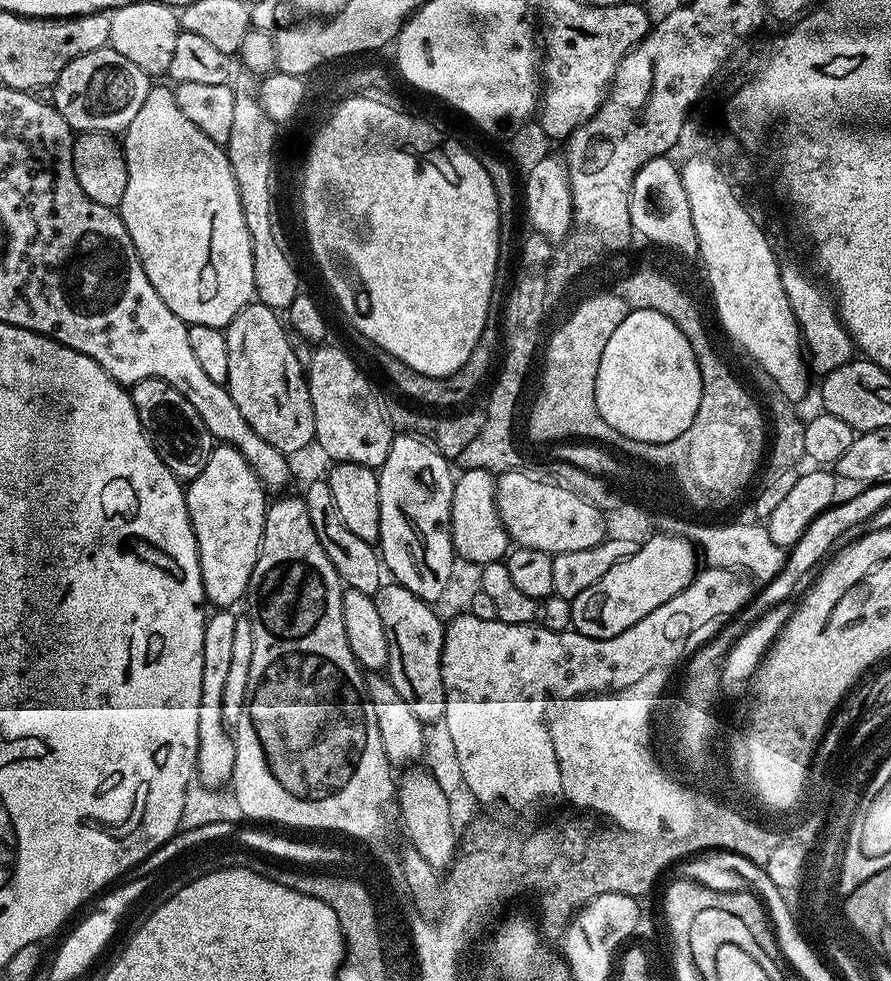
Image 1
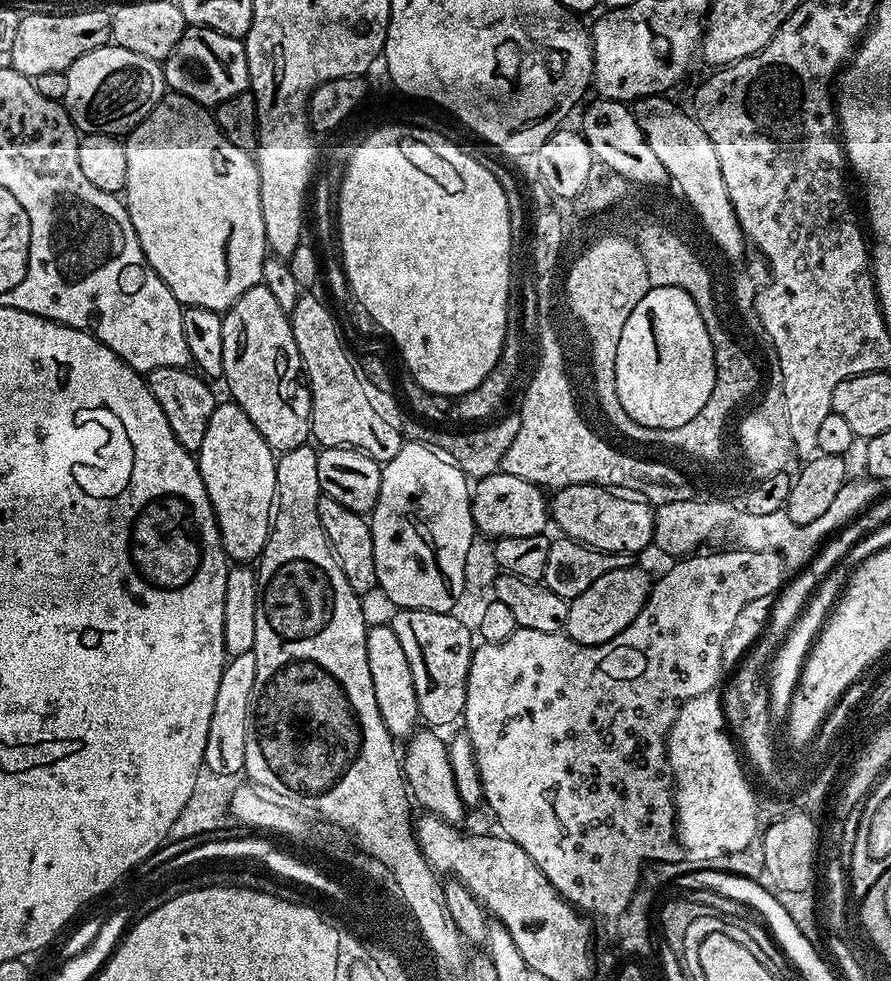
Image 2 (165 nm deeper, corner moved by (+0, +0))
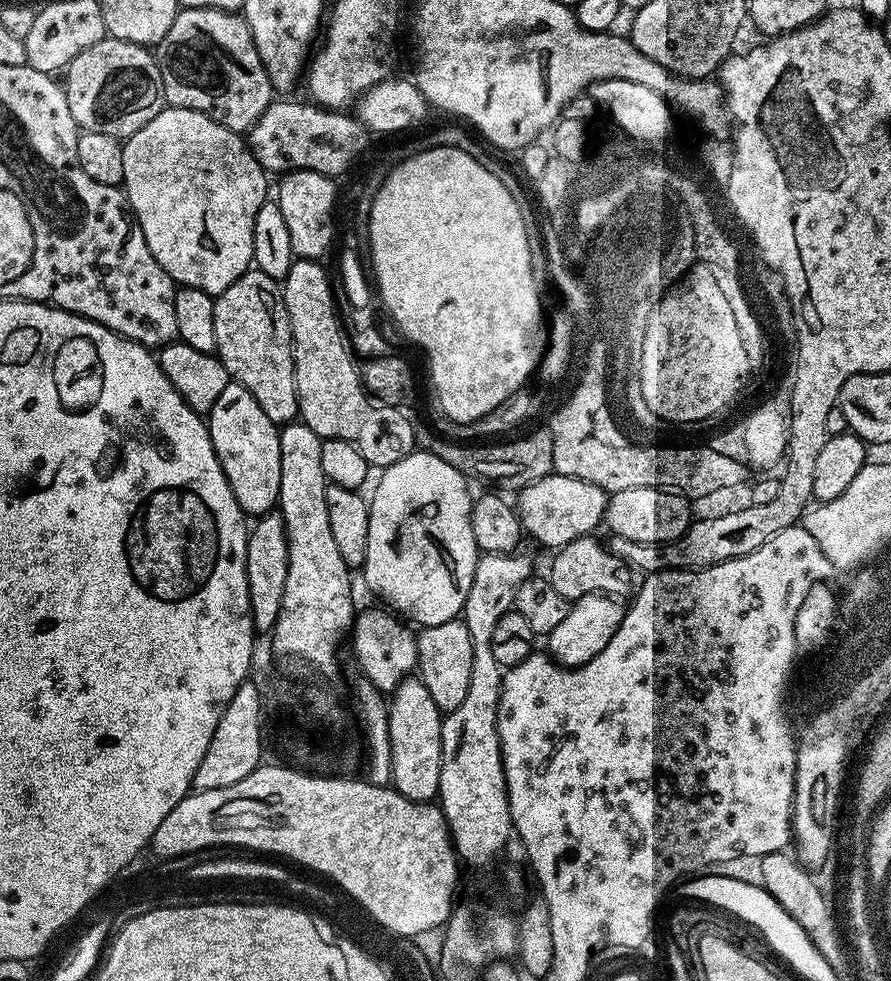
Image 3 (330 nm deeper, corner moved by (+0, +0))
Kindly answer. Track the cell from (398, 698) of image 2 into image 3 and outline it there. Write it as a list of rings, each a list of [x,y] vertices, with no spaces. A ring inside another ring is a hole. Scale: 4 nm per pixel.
[[[415,675],[405,676],[388,700],[390,720],[390,758],[392,759],[391,787],[406,798],[421,802],[437,799],[442,770],[442,713],[434,706],[430,690]]]

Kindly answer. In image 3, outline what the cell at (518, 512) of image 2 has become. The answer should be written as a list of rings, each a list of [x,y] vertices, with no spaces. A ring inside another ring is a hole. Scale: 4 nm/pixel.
[[[555,474],[543,476],[540,480],[533,480],[531,484],[525,484],[519,490],[521,491],[520,497],[514,500],[514,507],[520,518],[521,529],[527,535],[529,532],[538,543],[545,544],[549,550],[566,546],[570,542],[574,542],[574,538],[582,538],[595,533],[597,531],[595,528],[601,527],[609,497],[609,493],[605,492],[603,488],[594,486],[590,482]]]

